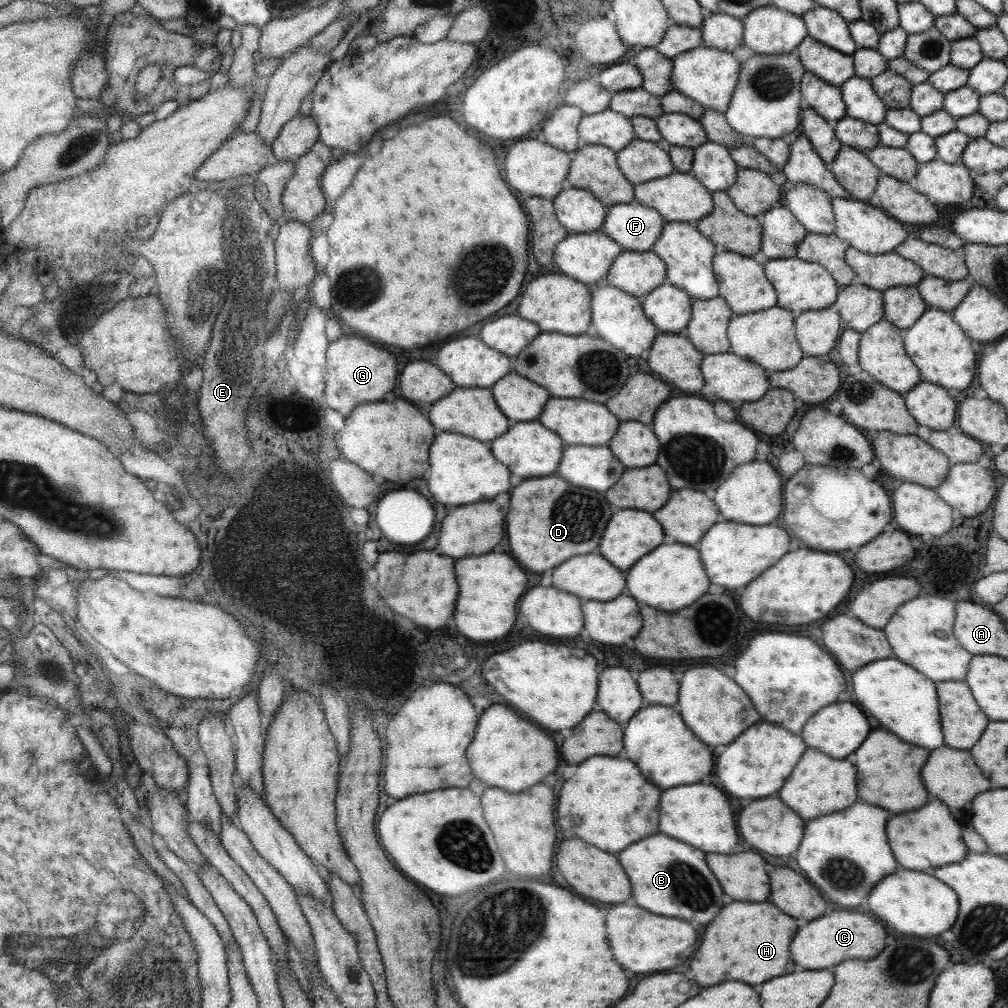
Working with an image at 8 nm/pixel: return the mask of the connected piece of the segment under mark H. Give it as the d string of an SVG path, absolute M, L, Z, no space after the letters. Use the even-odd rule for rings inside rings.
M731 902L719 910L719 914L707 924L699 948L691 958L689 970L693 970L693 980L701 986L713 986L723 980L741 980L747 984L761 984L769 978L793 972L795 964L789 956L789 942L795 934L795 920L769 902Z

